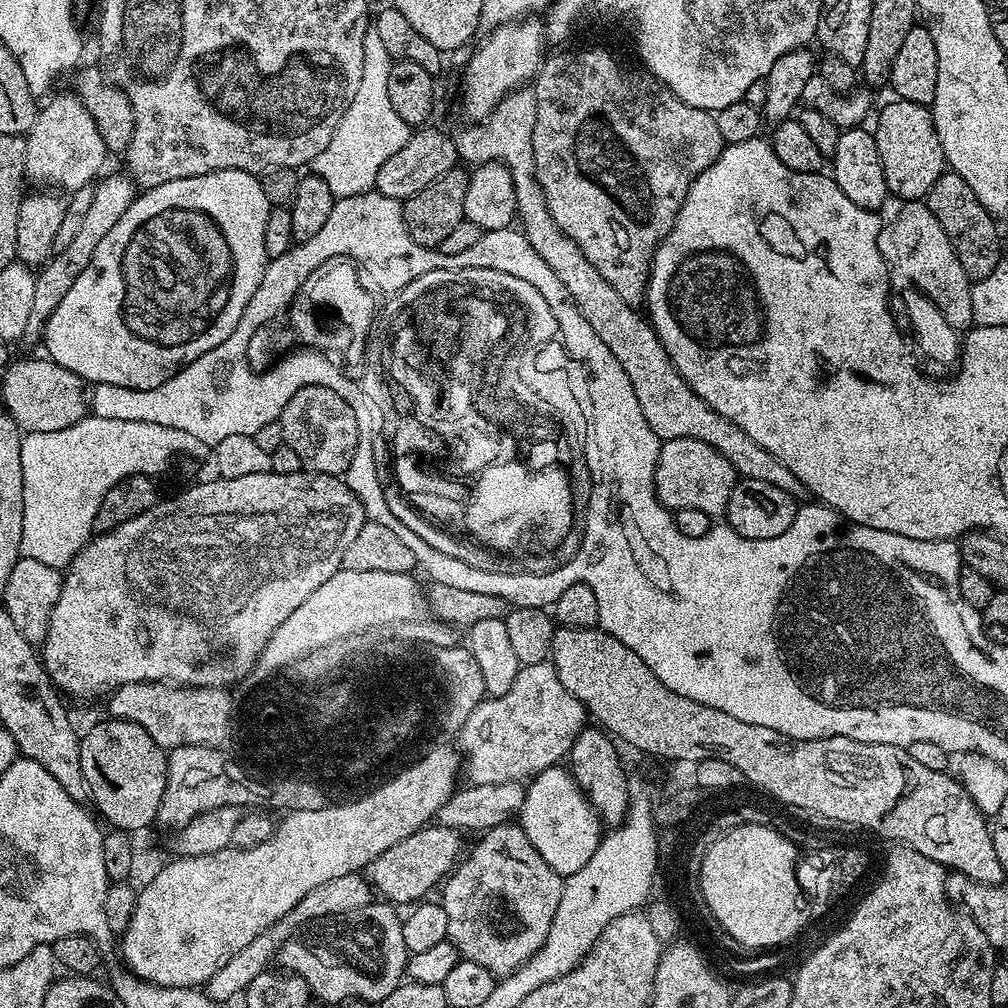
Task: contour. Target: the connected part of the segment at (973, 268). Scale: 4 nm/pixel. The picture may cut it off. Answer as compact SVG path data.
M945 170L938 182L930 186L926 197L928 208L938 218L942 230L946 230L946 238L950 238L950 246L954 246L954 254L958 262L962 262L962 270L966 270L969 280L975 282L986 278L990 270L994 270L1002 262L1000 256L1000 232L996 229L997 221L978 202L974 190L966 186L966 182L951 170Z

